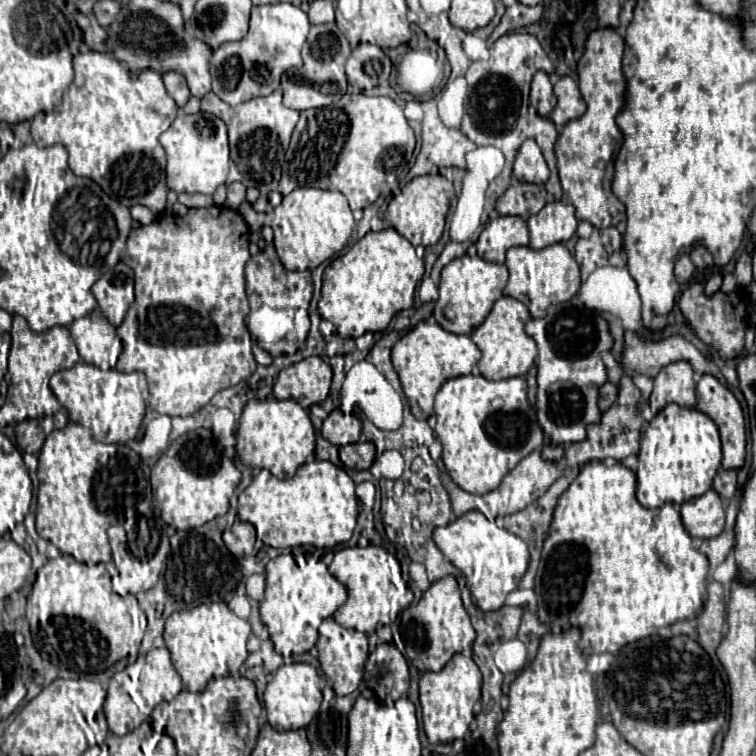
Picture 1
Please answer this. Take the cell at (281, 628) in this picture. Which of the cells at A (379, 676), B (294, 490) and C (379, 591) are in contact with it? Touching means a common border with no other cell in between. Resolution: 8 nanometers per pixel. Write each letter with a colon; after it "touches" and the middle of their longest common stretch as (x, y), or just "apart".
A: apart
B: touches (310, 545)
C: touches (340, 583)

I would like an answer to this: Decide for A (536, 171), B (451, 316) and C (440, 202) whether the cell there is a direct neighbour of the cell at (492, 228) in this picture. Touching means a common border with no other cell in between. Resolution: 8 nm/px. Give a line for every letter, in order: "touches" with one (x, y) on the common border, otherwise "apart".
A: apart
B: touches (490, 261)
C: apart

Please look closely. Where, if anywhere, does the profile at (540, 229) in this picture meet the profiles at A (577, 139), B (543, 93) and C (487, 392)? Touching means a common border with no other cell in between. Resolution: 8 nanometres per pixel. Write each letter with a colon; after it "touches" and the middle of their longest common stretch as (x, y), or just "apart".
A: touches (574, 208)
B: apart
C: apart

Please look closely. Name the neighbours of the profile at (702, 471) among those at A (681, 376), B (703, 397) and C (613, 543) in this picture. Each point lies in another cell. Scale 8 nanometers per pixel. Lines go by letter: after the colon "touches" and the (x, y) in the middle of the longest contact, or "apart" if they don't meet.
A: touches (676, 403)
B: touches (718, 431)
C: touches (642, 504)

